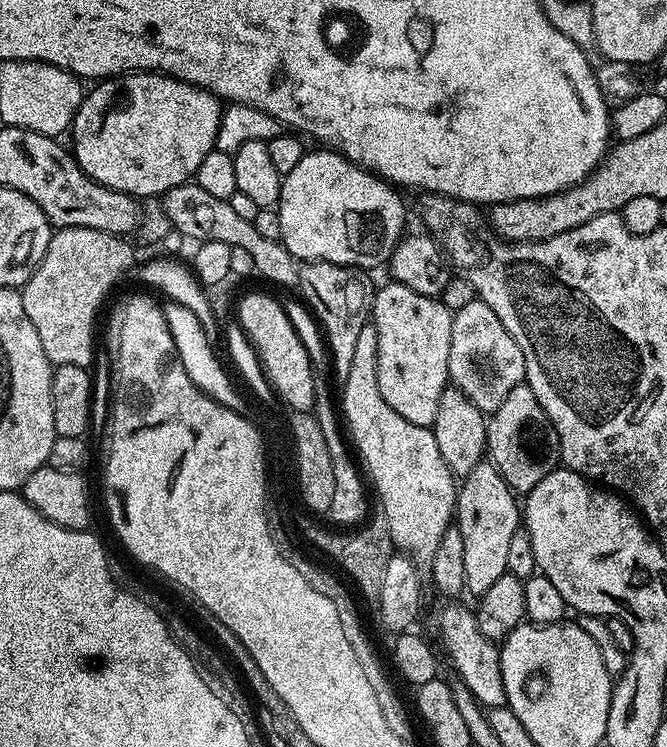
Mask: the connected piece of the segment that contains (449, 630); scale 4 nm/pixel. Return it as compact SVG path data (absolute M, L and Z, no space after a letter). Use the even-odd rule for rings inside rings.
M448 602L445 604L448 604L445 606L444 609L441 610L440 612L440 644L439 647L442 649L444 647L444 652L446 655L448 655L448 660L450 663L452 663L452 668L454 671L457 672L458 675L458 680L459 683L464 684L467 686L467 688L470 690L470 694L474 694L474 698L477 700L478 703L480 703L481 706L483 706L485 709L490 709L490 708L502 708L505 707L508 703L508 699L506 698L506 686L502 686L502 666L500 665L500 649L497 647L493 641L488 640L486 638L486 634L482 634L482 630L478 626L478 622L476 621L476 614L475 611L471 607L469 608L463 608L462 605L456 604L460 602Z

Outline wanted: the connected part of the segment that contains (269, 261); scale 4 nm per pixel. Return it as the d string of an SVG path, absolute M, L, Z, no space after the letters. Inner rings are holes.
M195 182L179 184L164 193L162 203L166 214L170 218L173 229L177 233L189 236L192 242L226 242L233 248L241 248L250 253L254 258L254 266L259 275L264 275L272 284L292 284L298 280L298 261L294 259L284 248L279 240L271 240L258 234L258 230L252 225L252 221L234 211L228 200L213 198L207 190L202 190Z

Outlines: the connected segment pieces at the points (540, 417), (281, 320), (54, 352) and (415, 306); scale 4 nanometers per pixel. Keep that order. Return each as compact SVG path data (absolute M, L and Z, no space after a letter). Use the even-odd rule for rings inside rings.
M527 382L514 386L502 406L494 410L487 417L488 425L488 447L486 449L487 459L492 461L502 478L512 487L517 494L527 494L546 478L561 463L560 443L558 434L546 418L546 410L538 406L538 398L534 398L534 390L530 390Z
M248 292L240 300L240 305L236 308L235 318L238 325L248 336L249 342L256 351L257 358L267 380L272 385L272 391L281 401L288 403L290 407L296 411L296 414L308 414L313 411L312 403L316 395L314 394L314 386L316 385L316 376L310 362L310 354L306 354L306 346L302 346L302 338L298 338L294 326L290 326L290 318L286 314L283 303L272 296L267 296L264 292Z
M62 228L53 231L50 246L42 258L40 265L20 292L22 306L26 306L26 315L34 322L34 330L38 330L38 338L42 342L42 350L46 350L46 358L52 365L82 366L91 369L92 355L96 352L96 315L100 312L100 303L104 295L120 280L120 275L133 267L132 248L127 239L106 234L102 230L89 228Z
M387 282L375 289L372 298L372 315L370 322L375 325L378 334L378 390L382 390L382 398L386 398L389 406L402 414L402 418L406 418L406 422L414 422L414 426L422 426L423 428L431 428L434 418L438 418L438 402L442 398L445 388L449 387L448 378L448 359L450 358L450 330L452 329L452 317L454 312L447 308L440 298L435 296L427 296L426 294L417 294L415 290L410 290L410 286L402 286L395 282Z

